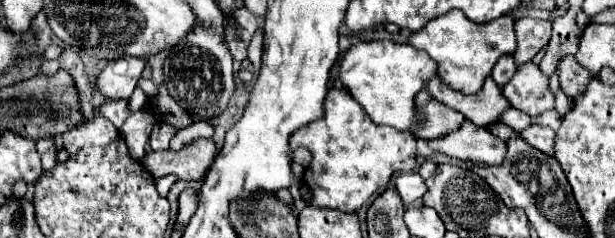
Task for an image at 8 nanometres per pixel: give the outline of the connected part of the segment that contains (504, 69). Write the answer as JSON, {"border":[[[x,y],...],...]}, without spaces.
{"border":[[[506,56],[506,60],[498,60],[498,64],[494,66],[494,72],[492,72],[492,78],[494,82],[504,88],[504,84],[508,84],[512,80],[516,72],[516,66],[514,66],[514,58],[512,56]]]}

